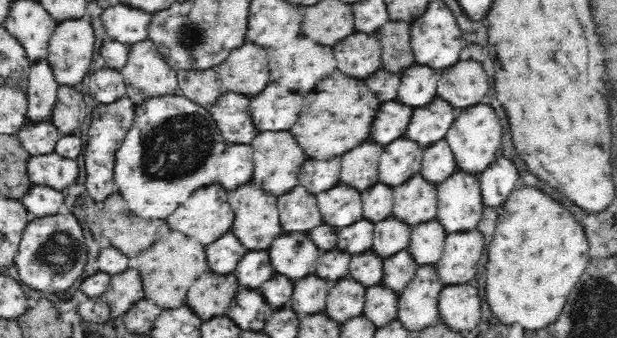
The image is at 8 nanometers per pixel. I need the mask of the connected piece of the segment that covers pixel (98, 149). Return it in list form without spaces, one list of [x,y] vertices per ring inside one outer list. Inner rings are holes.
[[[124,97],[111,104],[98,104],[90,115],[92,122],[88,127],[88,143],[85,150],[85,168],[87,171],[87,190],[96,201],[105,201],[114,191],[114,170],[116,152],[135,120],[136,104]]]

